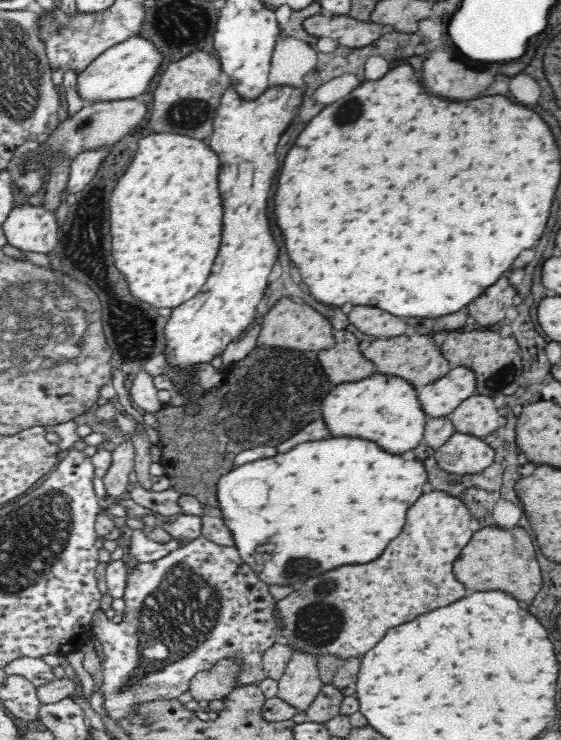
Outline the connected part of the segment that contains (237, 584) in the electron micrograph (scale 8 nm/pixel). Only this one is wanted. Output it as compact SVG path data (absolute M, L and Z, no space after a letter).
M198 538L172 550L160 560L138 563L126 574L123 619L114 623L103 610L92 615L91 632L100 640L104 652L101 693L103 709L115 724L133 717L140 703L160 699L177 699L189 690L195 674L209 671L217 662L230 659L240 663L234 676L234 688L256 685L267 679L262 657L278 634L277 603L251 566L242 561L238 549L220 546Z

